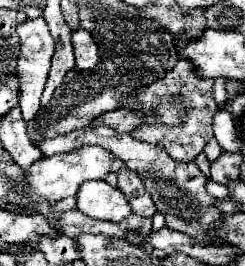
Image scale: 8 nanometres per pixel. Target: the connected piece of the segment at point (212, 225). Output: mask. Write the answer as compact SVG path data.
M88 125L88 127L82 127L82 129L70 131L68 135L42 139L34 145L40 147L40 151L46 157L56 155L56 153L74 151L74 149L80 149L82 145L100 145L100 147L108 149L118 159L122 159L128 169L142 175L140 179L148 187L148 191L150 191L150 195L156 203L156 211L160 211L166 217L166 227L170 227L174 231L180 231L184 235L192 235L192 239L212 239L212 243L224 243L216 235L216 223L220 223L224 213L216 207L216 197L212 197L208 193L208 189L206 189L208 179L196 167L196 163L176 163L176 161L172 161L168 151L164 151L164 147L144 143L144 141L132 137L130 131L120 133L112 127L92 127L92 125Z

